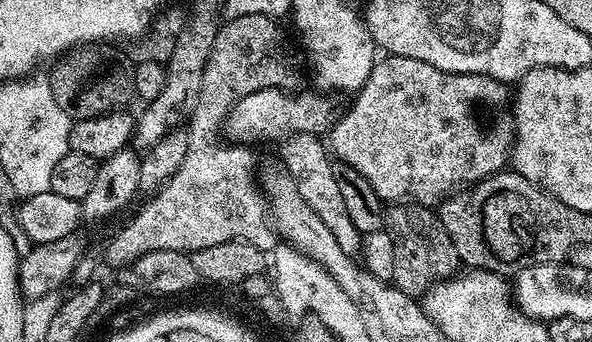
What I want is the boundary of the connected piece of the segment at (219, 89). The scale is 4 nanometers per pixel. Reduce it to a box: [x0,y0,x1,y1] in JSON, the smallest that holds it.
[107,16,295,269]

